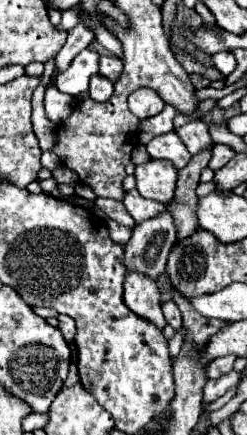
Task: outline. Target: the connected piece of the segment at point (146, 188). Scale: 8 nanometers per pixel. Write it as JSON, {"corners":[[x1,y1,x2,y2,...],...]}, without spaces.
{"corners":[[152,159,144,165,136,167,136,183,138,191,146,199,154,199,158,203,168,203,174,197,178,169,164,159]]}

